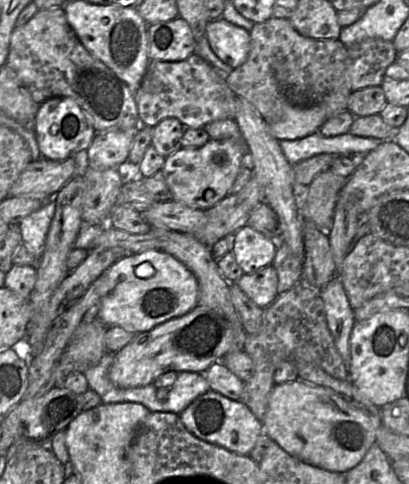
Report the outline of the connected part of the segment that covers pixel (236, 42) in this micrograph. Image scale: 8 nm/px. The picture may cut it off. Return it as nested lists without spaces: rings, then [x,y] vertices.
[[[220,17],[209,21],[205,35],[216,56],[231,68],[238,68],[246,61],[249,53],[250,32],[244,28]]]

